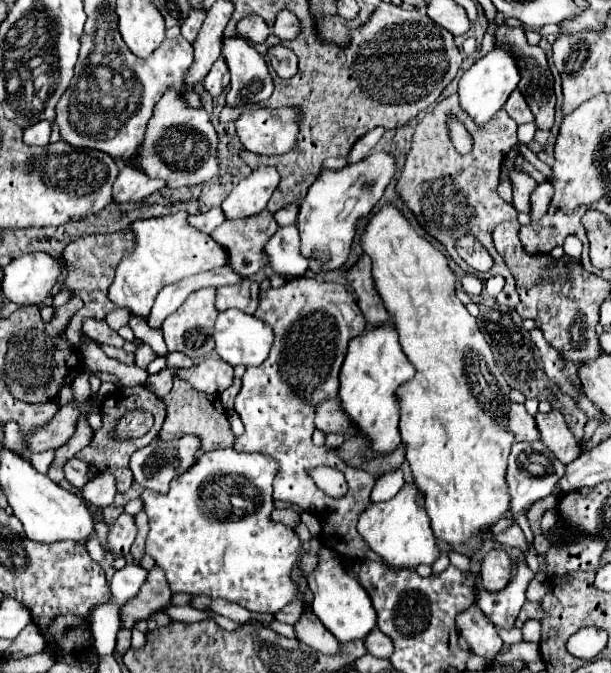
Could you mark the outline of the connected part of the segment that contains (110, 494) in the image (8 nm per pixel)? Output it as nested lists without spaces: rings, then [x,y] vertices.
[[[98,473],[82,489],[82,497],[98,509],[112,505],[114,495],[116,495],[116,481],[110,473]]]

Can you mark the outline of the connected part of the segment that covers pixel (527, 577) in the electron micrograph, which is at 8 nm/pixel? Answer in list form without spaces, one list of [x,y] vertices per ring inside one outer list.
[[[516,563],[516,573],[512,575],[510,583],[500,593],[486,593],[478,591],[477,605],[486,613],[486,617],[502,629],[512,629],[514,619],[518,617],[526,597],[526,587],[534,579],[534,571],[524,563]]]

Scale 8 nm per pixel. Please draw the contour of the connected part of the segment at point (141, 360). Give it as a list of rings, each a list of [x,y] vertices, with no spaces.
[[[142,345],[142,347],[138,349],[138,353],[134,355],[134,365],[138,365],[138,367],[146,369],[146,367],[148,367],[148,363],[150,363],[152,359],[156,359],[156,353],[154,353],[148,345]]]

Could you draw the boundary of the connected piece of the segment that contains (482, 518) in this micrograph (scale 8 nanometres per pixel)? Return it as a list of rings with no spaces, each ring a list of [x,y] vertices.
[[[384,205],[370,217],[362,235],[362,249],[372,259],[374,285],[398,331],[402,351],[416,369],[414,377],[396,389],[400,407],[398,429],[414,485],[424,493],[424,511],[430,517],[434,535],[448,541],[454,551],[472,555],[480,545],[480,529],[494,525],[510,507],[506,459],[514,439],[512,433],[504,429],[504,421],[508,421],[510,387],[496,369],[490,345],[480,333],[476,317],[466,311],[454,293],[456,275],[448,267],[446,257],[420,237],[396,207]]]

